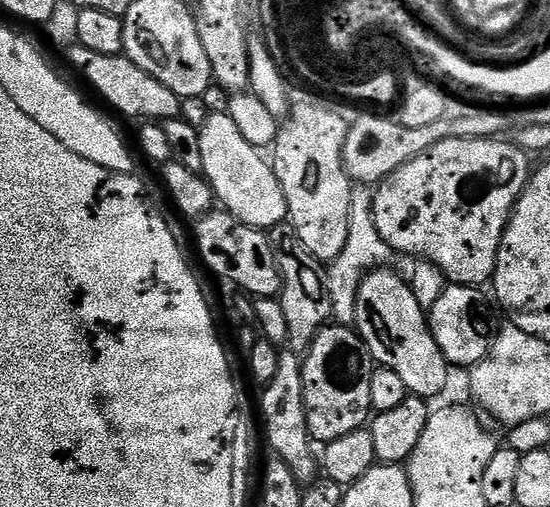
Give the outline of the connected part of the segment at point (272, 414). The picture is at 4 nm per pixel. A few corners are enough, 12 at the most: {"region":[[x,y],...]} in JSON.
{"region":[[290,348],[262,387],[274,457],[301,484],[317,477],[303,363]]}

